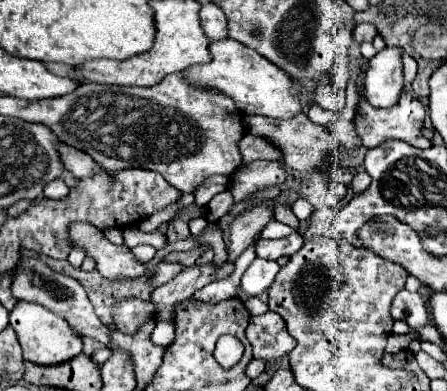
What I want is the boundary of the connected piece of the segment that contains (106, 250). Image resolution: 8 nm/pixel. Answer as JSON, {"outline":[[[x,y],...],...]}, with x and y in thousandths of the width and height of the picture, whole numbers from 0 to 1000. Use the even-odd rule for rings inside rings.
{"outline":[[[170,568],[157,578],[157,609],[166,629],[192,634],[192,650],[206,655],[219,675],[219,696],[242,716],[282,716],[327,706],[327,675],[304,665],[291,634],[260,629],[237,614],[237,604],[206,583],[201,573]]]}

